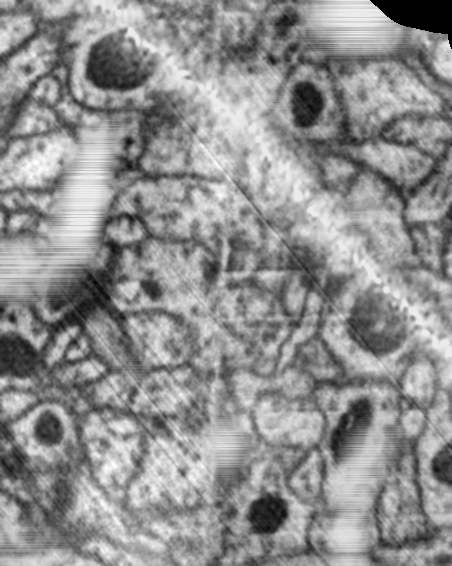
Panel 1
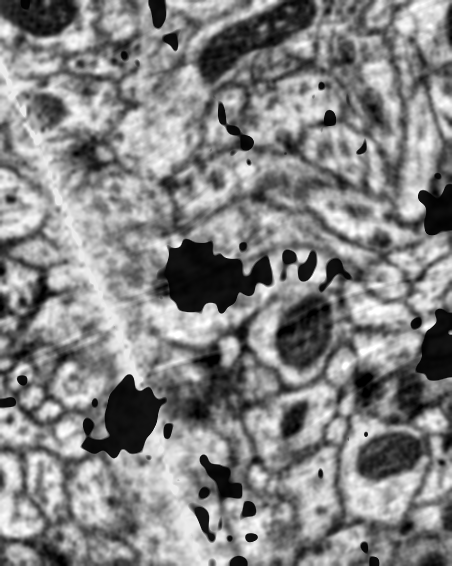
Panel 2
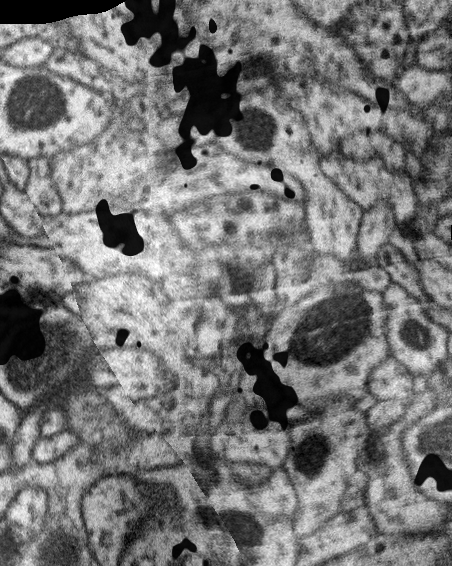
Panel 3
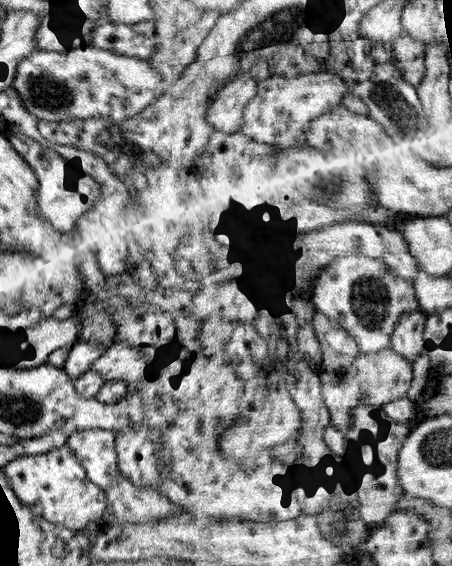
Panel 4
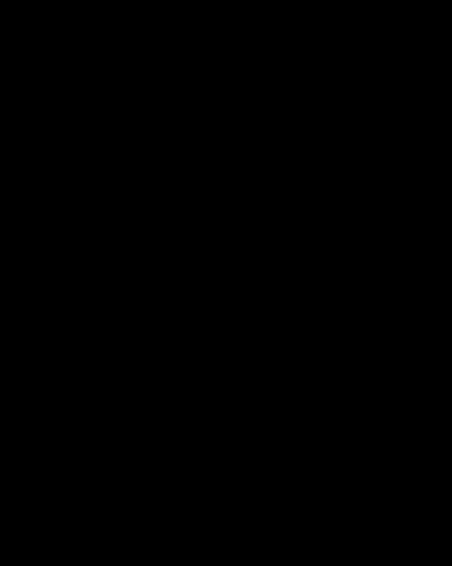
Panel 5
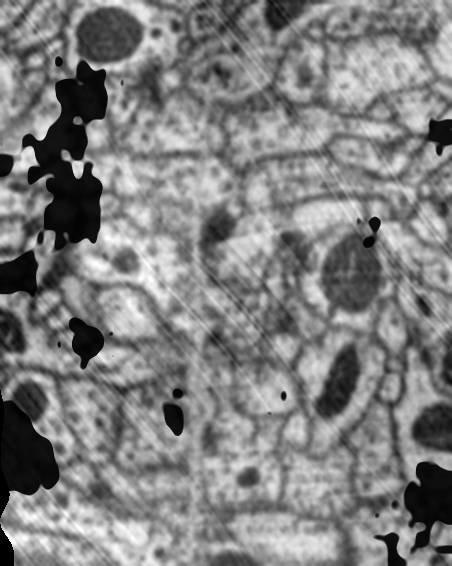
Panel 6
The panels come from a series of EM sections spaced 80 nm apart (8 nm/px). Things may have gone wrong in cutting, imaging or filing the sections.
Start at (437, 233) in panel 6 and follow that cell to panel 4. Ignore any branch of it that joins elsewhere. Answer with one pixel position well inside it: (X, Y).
(434, 242)

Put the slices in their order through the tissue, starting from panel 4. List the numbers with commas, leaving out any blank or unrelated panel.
4, 2, 6, 1, 3

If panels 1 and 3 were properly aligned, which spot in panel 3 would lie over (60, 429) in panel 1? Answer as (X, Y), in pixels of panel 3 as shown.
(56, 507)

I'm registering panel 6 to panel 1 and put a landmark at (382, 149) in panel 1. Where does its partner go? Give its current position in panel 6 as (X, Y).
(375, 124)

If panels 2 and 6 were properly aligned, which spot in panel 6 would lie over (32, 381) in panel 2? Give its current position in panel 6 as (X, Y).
(68, 304)

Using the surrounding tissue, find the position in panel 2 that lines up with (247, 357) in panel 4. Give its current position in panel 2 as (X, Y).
(170, 380)

